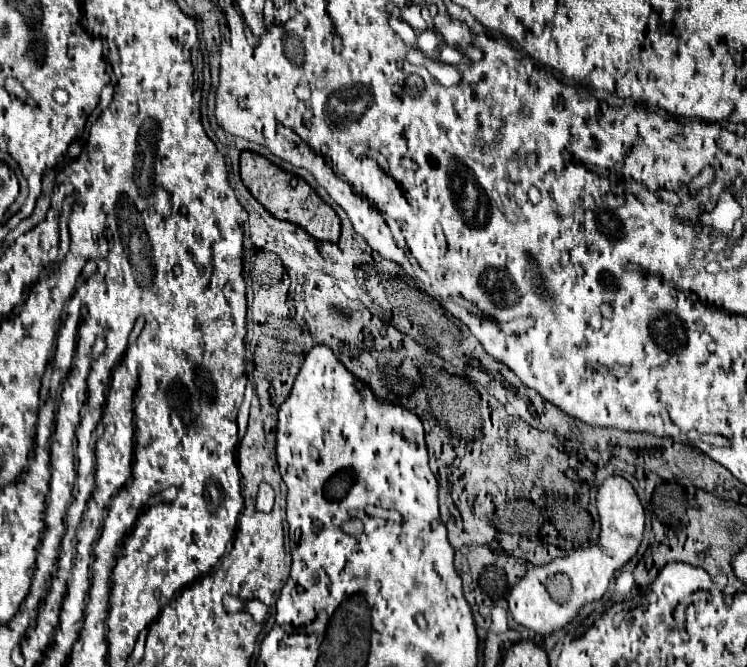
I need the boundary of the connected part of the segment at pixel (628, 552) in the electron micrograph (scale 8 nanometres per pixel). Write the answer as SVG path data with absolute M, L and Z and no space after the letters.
M619 475L607 477L597 487L597 513L599 513L599 537L595 543L577 547L545 565L535 565L513 585L507 593L507 607L513 619L539 633L551 635L563 629L577 617L581 605L601 599L609 587L611 577L619 567L623 567L639 549L645 527L645 513L639 503L637 493Z

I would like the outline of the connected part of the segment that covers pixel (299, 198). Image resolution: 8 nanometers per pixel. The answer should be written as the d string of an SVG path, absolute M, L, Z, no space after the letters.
M251 151L241 153L239 165L241 165L243 185L273 217L303 227L309 235L313 235L319 241L335 243L339 239L341 223L339 223L337 213L301 177L275 167L271 161L267 161L265 157L261 157L257 153L251 153Z

